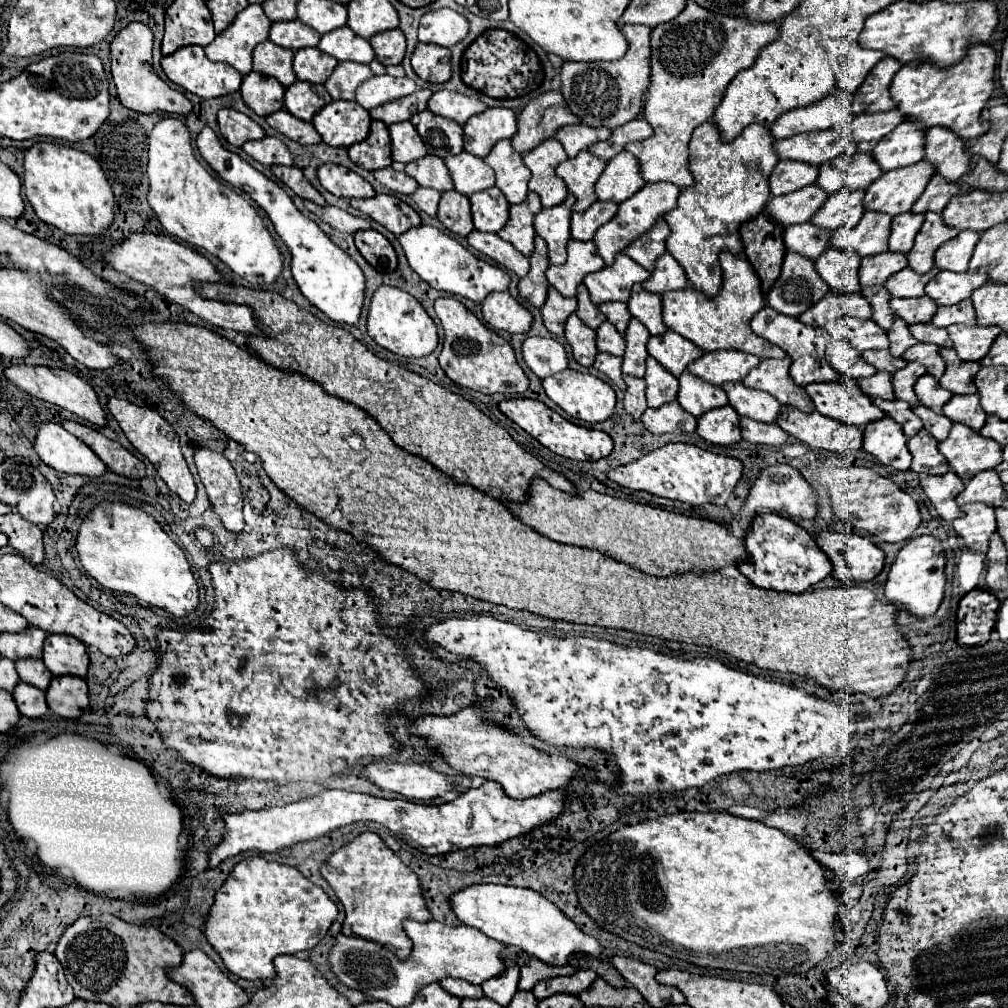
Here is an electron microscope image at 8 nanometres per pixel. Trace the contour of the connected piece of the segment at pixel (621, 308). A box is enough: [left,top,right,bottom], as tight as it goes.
[599,301,631,333]

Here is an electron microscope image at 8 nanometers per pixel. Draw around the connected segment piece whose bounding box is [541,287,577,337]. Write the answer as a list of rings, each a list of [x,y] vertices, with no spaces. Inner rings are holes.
[[[549,287],[549,295],[545,305],[541,307],[541,315],[543,315],[543,323],[545,327],[557,335],[563,337],[563,327],[565,321],[571,313],[575,313],[577,309],[577,299],[575,297],[563,297],[555,287]]]

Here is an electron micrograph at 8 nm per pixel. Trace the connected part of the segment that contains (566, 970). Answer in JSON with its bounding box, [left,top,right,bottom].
[517,951,577,991]

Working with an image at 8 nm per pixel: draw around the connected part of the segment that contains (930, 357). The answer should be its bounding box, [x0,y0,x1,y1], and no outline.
[901,343,945,379]

